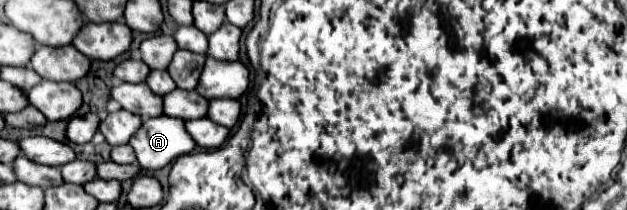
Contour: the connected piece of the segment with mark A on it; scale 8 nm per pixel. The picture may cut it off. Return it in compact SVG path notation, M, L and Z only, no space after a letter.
M158 116L144 120L142 128L130 138L130 146L144 170L158 170L178 156L190 154L196 142L188 136L184 120Z

